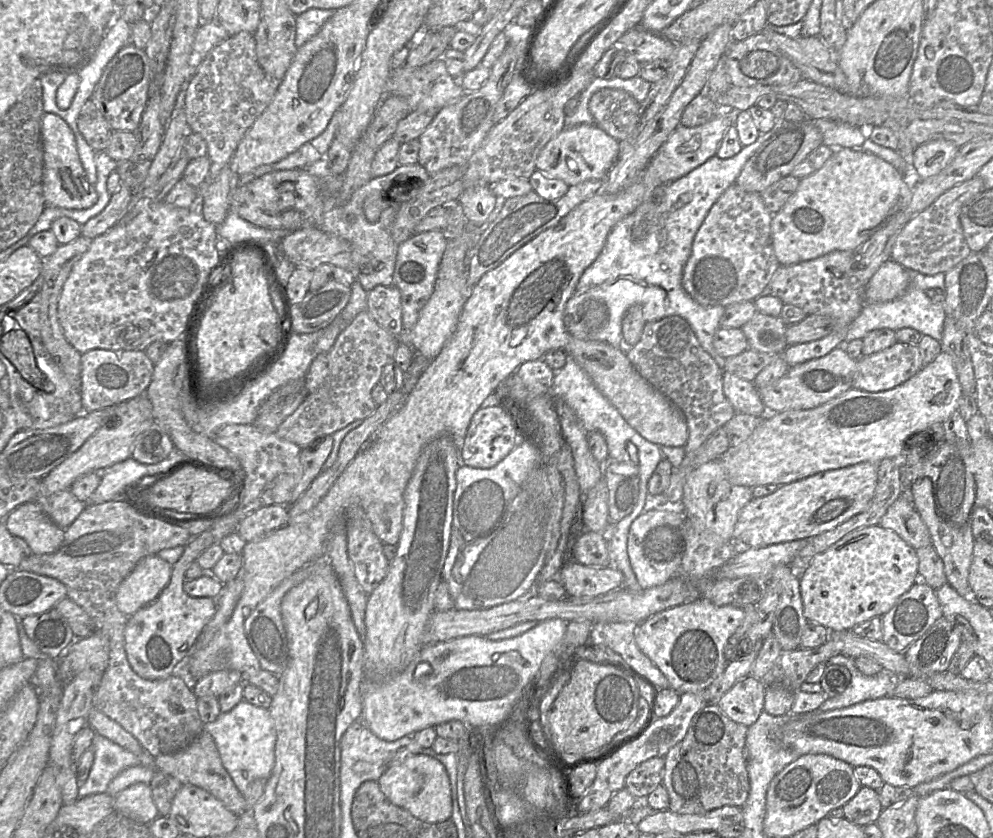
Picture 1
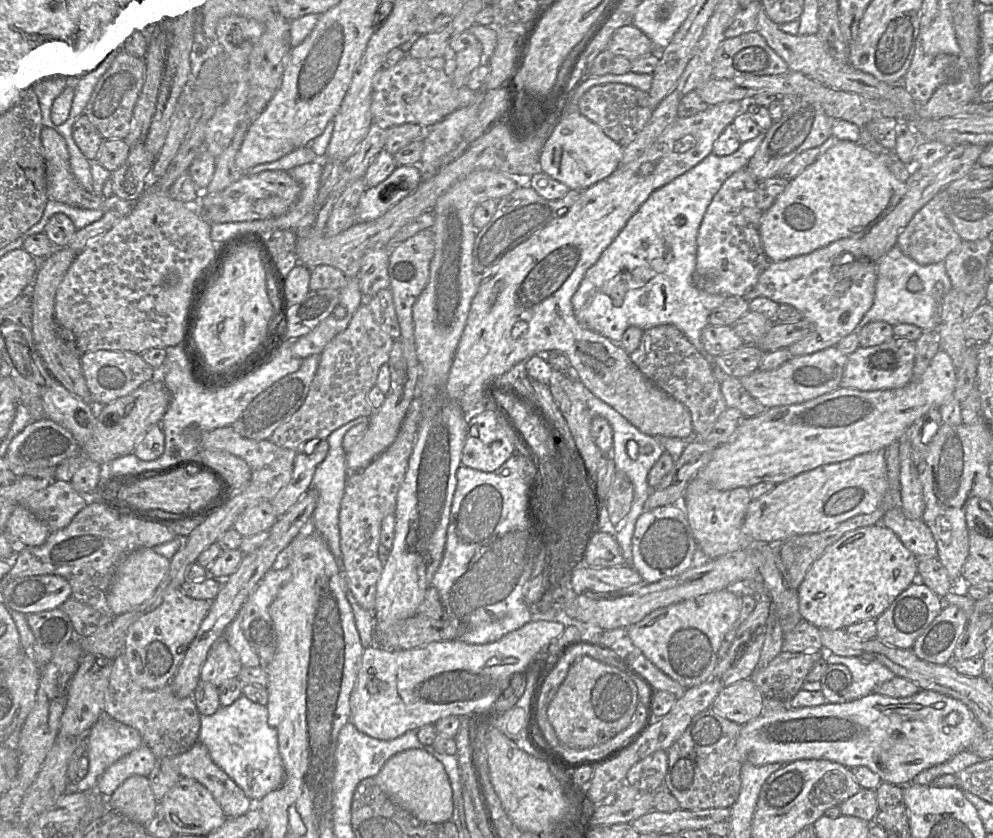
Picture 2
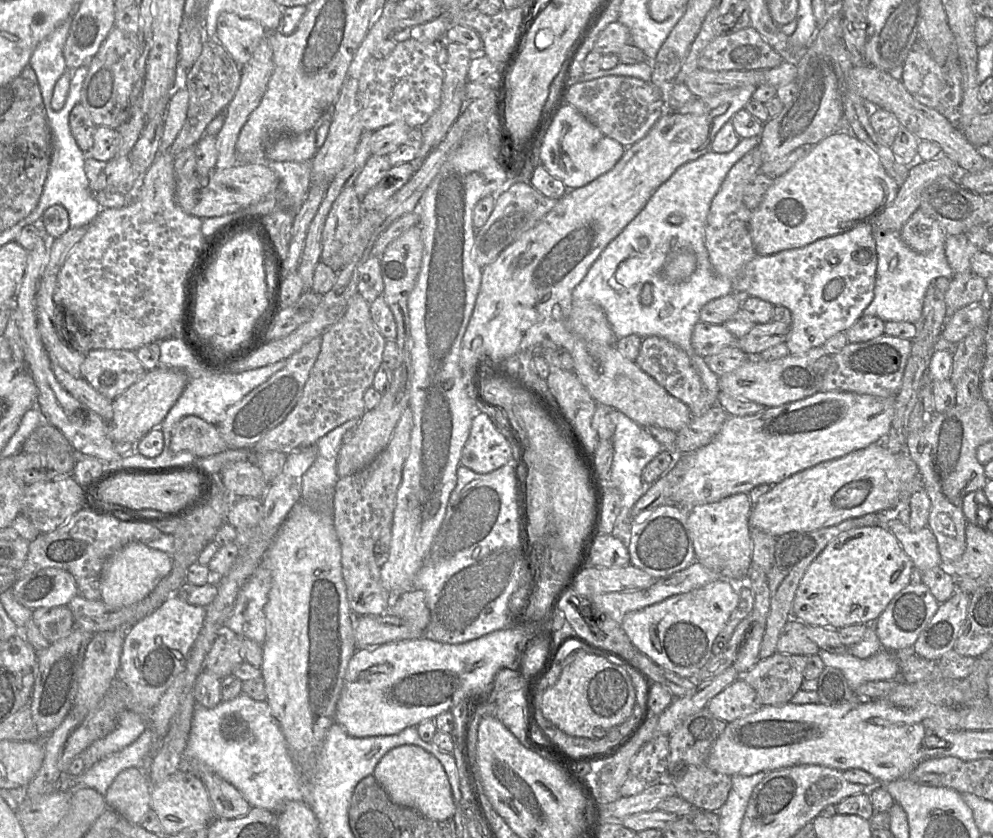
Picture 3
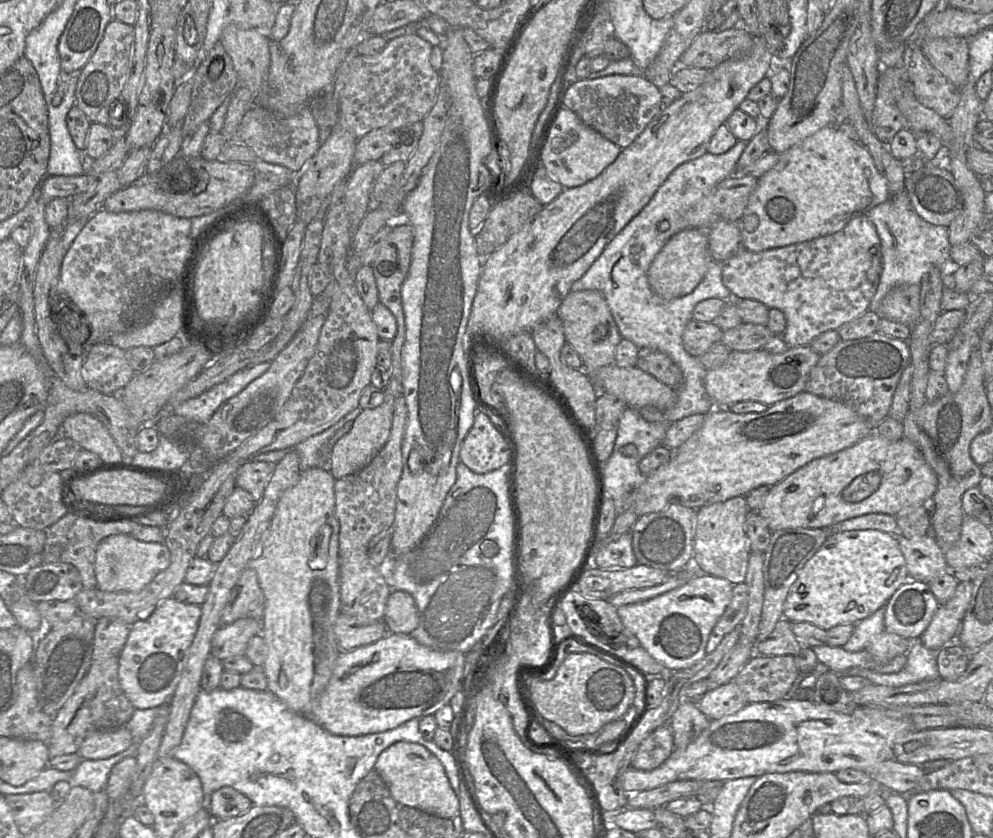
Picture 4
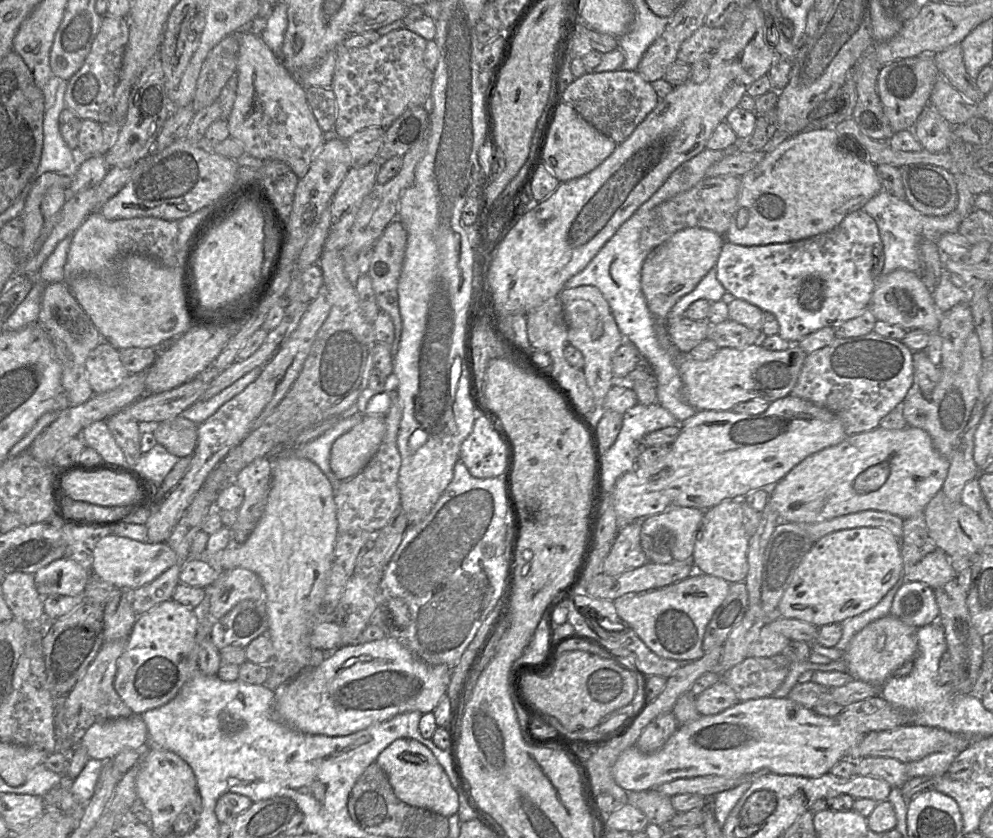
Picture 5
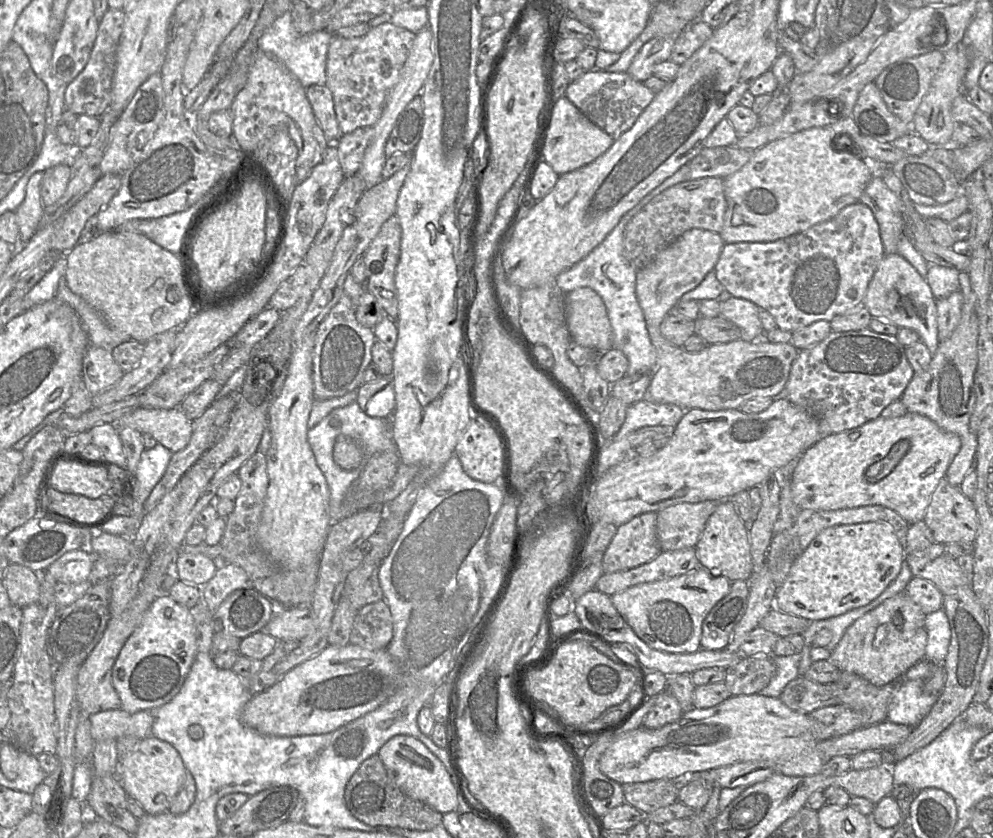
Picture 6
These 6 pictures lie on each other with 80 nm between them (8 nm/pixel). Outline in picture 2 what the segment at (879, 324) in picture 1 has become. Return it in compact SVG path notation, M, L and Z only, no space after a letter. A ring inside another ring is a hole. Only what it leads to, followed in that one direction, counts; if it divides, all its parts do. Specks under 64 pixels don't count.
M895 245L877 261L877 281L873 305L864 314L852 333L858 333L863 326L875 321L884 321L891 326L901 323L913 324L923 332L937 332L943 296L951 288L951 281L946 272L944 261L922 265L905 255ZM912 276L917 276L922 283L922 289L918 292L910 292L907 289L907 282ZM936 283L943 284L942 291L934 289Z

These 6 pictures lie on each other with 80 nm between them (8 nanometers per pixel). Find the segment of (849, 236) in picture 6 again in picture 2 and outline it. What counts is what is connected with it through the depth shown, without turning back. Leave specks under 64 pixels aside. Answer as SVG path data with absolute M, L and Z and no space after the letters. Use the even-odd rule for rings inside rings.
M842 238L815 251L783 261L771 262L759 276L755 289L759 296L768 298L779 305L795 307L811 324L811 332L787 349L791 357L799 357L833 347L848 334L855 331L864 314L874 301L877 281L877 262L867 254L863 238Z

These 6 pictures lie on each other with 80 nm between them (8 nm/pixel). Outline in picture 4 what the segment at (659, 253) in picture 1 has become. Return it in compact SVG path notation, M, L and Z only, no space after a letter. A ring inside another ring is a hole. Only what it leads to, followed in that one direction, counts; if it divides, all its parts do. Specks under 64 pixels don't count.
M739 140L723 154L712 154L707 151L699 158L679 165L660 186L650 202L614 237L587 272L571 286L571 291L599 291L607 302L622 338L632 341L639 349L649 347L665 353L680 368L683 374L683 384L676 390L676 403L663 411L665 419L669 423L693 414L706 415L715 409L715 403L709 397L704 386L707 370L698 357L690 355L684 349L683 332L688 322L693 319L693 310L699 302L709 298L718 298L726 302L731 292L722 280L722 264L715 260L710 261L706 275L691 293L671 300L664 300L652 292L648 283L648 270L656 255L669 239L689 228L686 221L687 212L707 196L721 181L735 173L736 164L746 146L747 142ZM663 220L670 222L670 228L666 231L659 231L658 224Z

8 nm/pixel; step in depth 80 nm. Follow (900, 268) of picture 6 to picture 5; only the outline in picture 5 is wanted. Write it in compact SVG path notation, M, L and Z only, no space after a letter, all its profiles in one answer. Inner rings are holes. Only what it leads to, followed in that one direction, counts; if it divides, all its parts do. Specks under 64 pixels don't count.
M898 269L888 275L881 275L873 290L868 310L877 321L898 326L906 331L921 329L930 334L930 341L924 350L935 366L942 360L942 338L938 333L940 313L933 301L932 294L925 287L917 273Z

